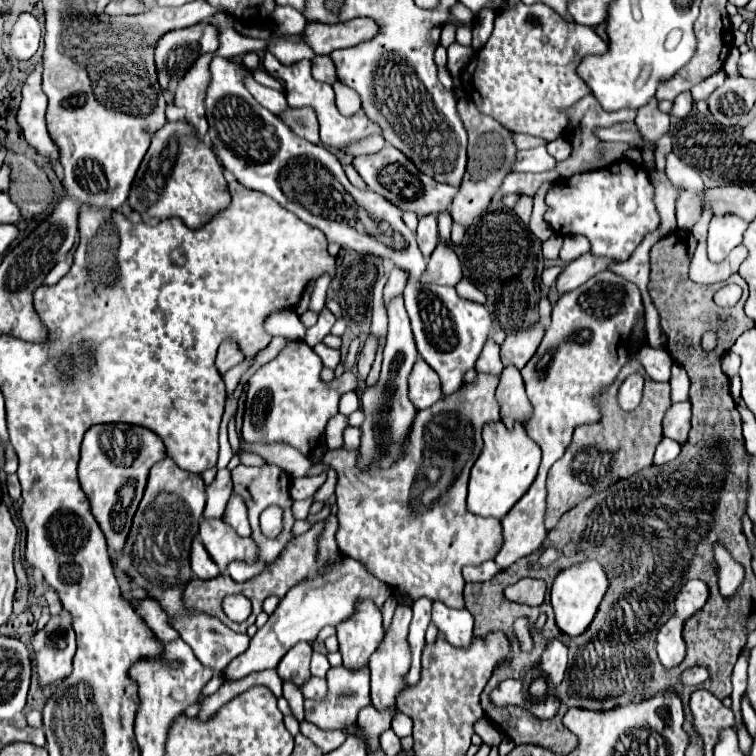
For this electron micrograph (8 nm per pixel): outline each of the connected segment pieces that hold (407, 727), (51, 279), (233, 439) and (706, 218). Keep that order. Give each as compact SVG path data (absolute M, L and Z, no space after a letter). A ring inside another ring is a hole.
M396 712L396 714L394 714L392 728L394 728L394 732L396 732L400 738L402 738L402 736L410 736L410 734L412 734L412 720L410 720L406 714Z
M66 260L58 261L44 279L44 284L45 285L56 284L56 282L58 282L68 273L68 270L70 270L70 264L68 264Z
M235 417L228 423L228 440L231 445L234 454L239 454L240 437L235 427Z
M708 209L704 210L699 222L691 229L690 232L697 239L697 242L700 242L700 240L704 240L704 242L707 241L708 226L711 218L712 212Z

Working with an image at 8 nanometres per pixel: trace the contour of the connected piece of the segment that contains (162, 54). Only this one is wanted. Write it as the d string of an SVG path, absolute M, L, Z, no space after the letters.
M200 22L190 28L172 30L158 40L156 46L156 68L158 82L162 88L170 86L170 80L178 80L186 74L192 62L206 52L218 50L216 26L212 22Z

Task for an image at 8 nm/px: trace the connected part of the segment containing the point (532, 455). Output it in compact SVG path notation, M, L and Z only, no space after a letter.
M502 420L488 422L484 426L484 448L472 466L468 484L468 512L478 516L502 518L508 510L526 494L536 478L540 466L540 446L528 438L524 426L516 422L512 428L504 428Z

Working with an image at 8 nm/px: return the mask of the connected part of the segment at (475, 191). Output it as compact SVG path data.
M464 96L458 100L458 114L468 132L468 166L466 166L462 184L458 188L458 194L452 200L450 214L456 222L460 222L468 228L482 214L486 214L486 208L488 208L492 196L496 194L504 176L508 174L508 166L516 158L516 146L512 142L510 132L504 126L500 126L500 122L496 122L494 118L480 114L470 98Z

